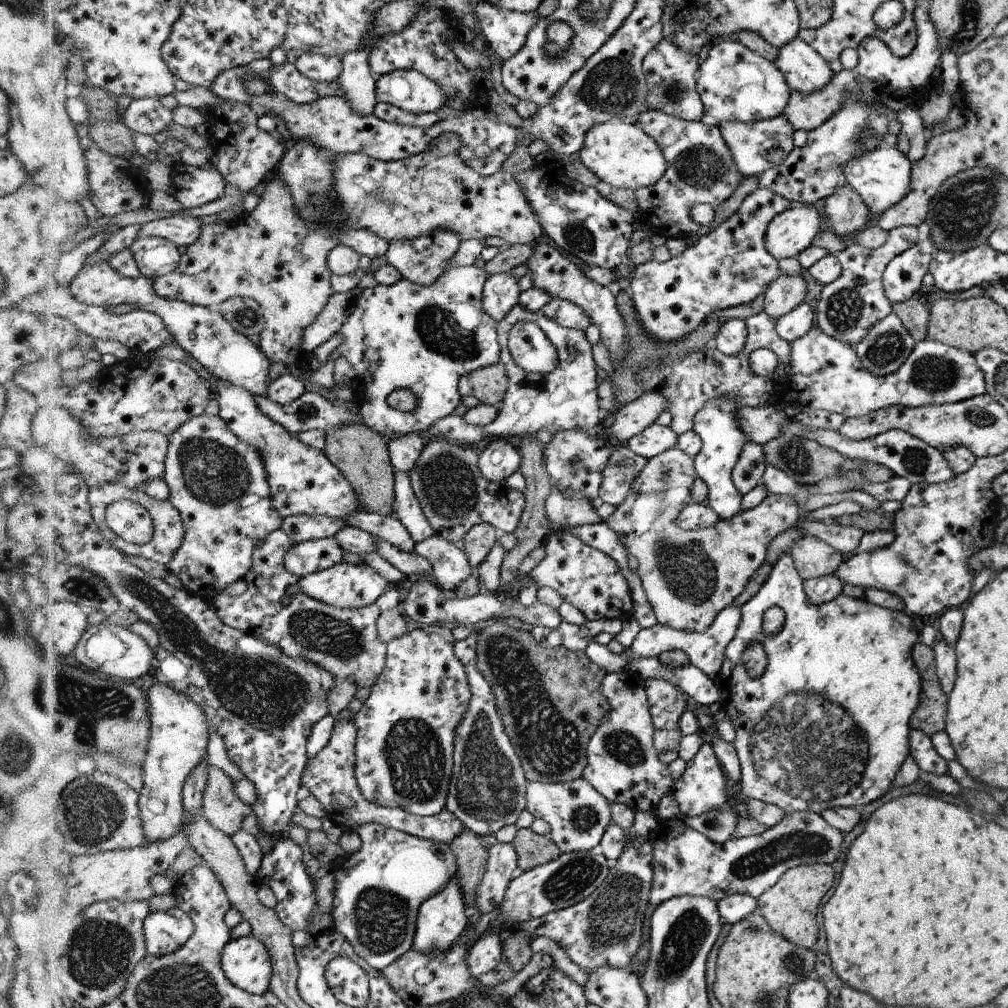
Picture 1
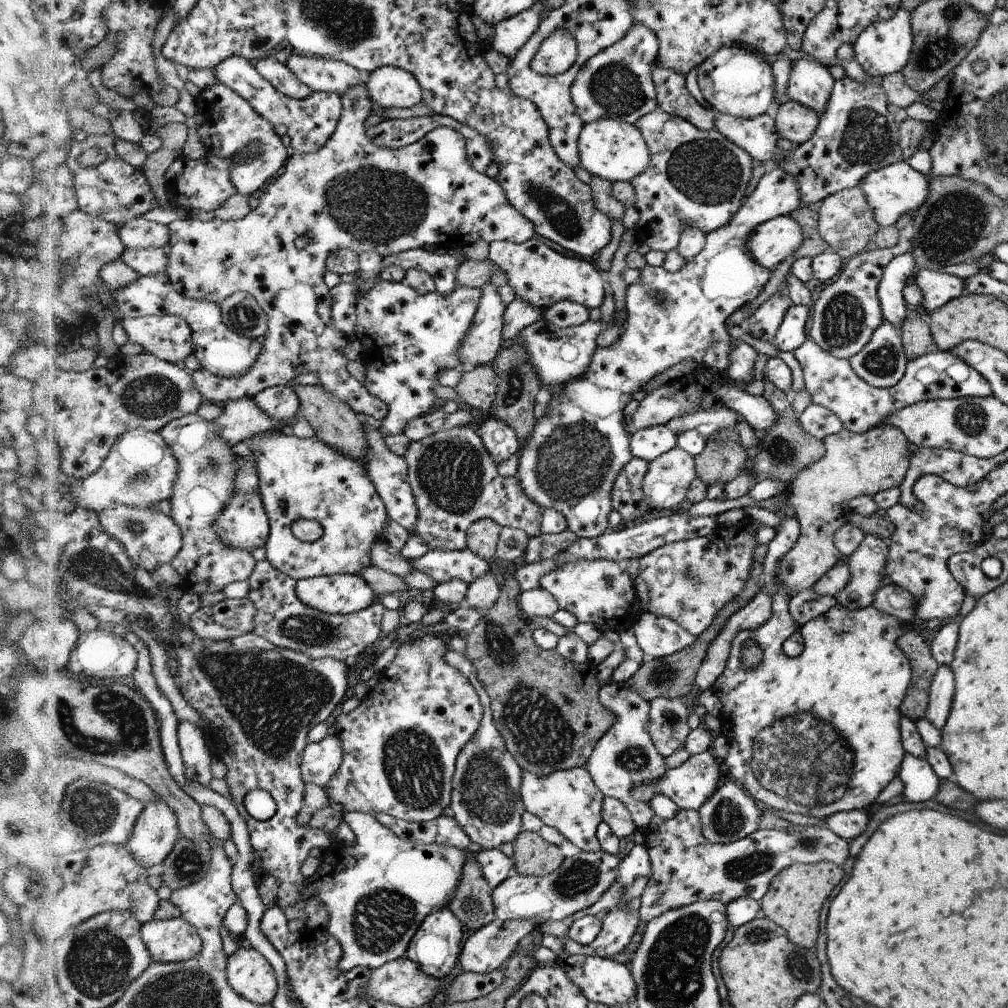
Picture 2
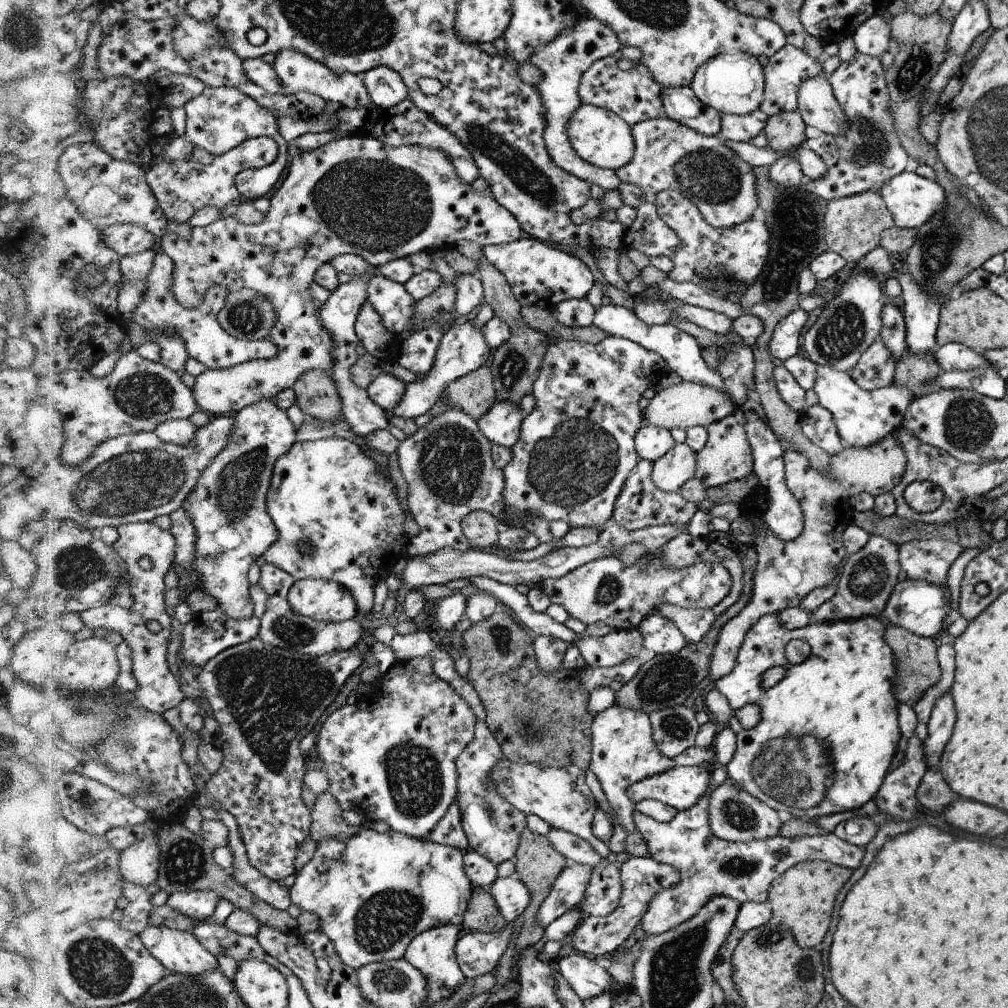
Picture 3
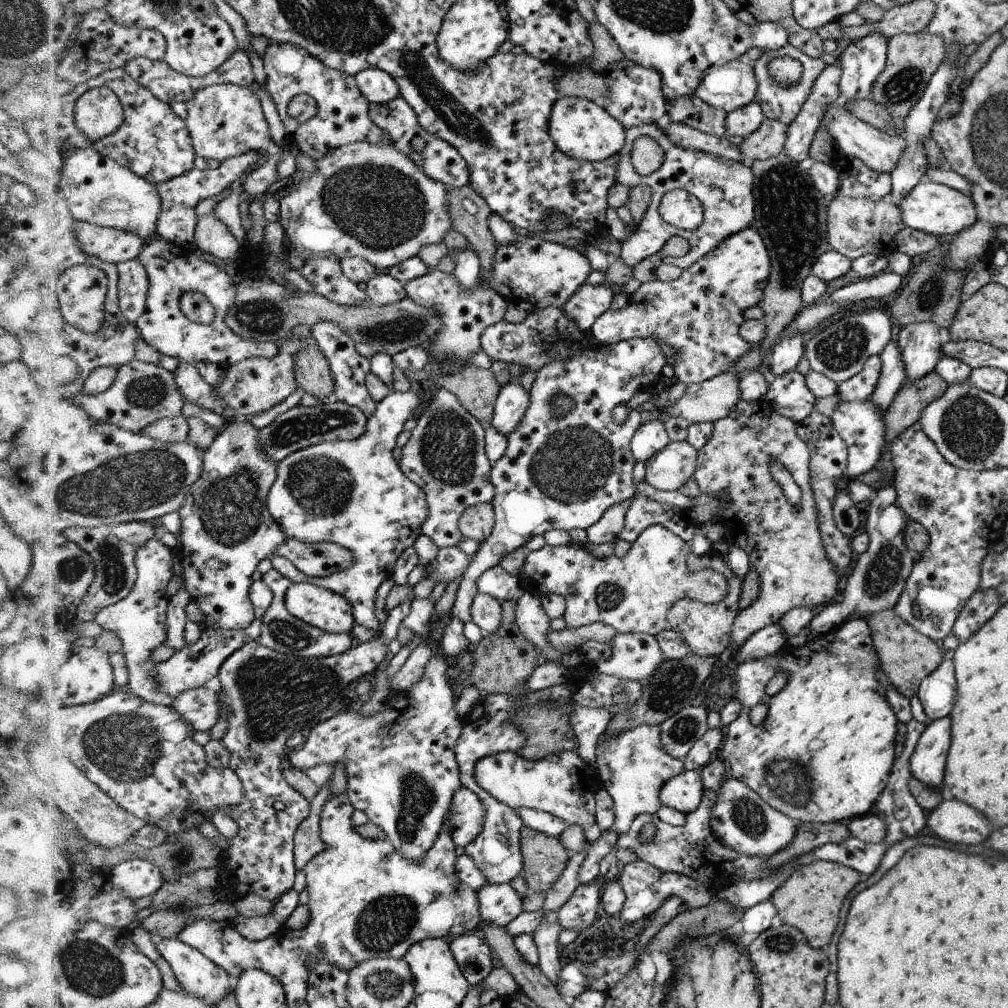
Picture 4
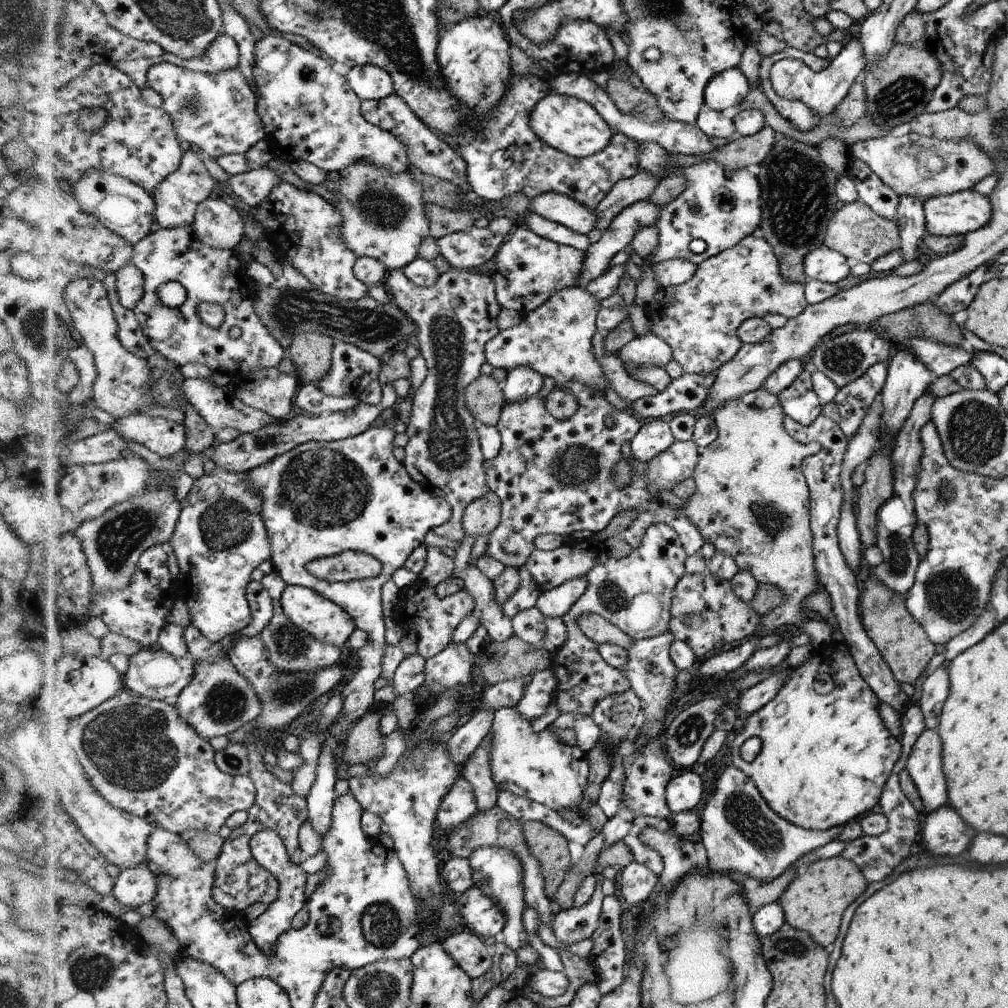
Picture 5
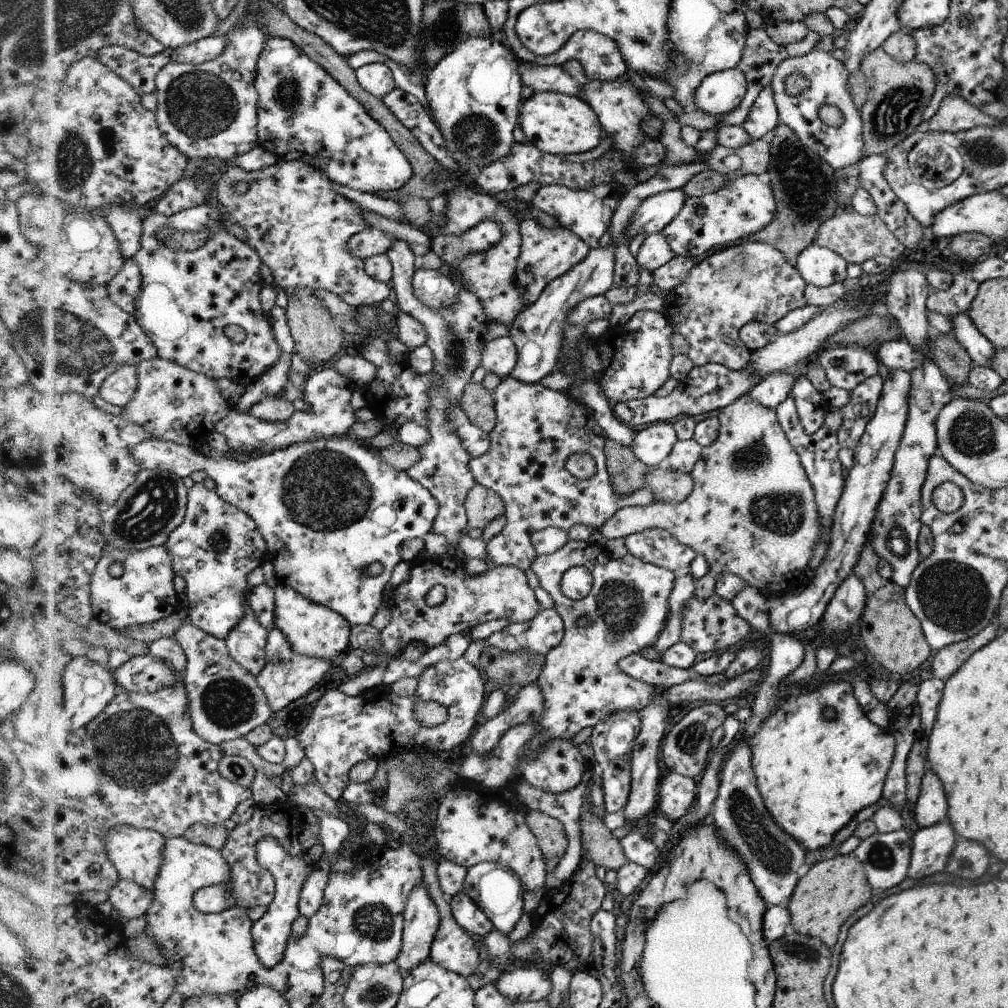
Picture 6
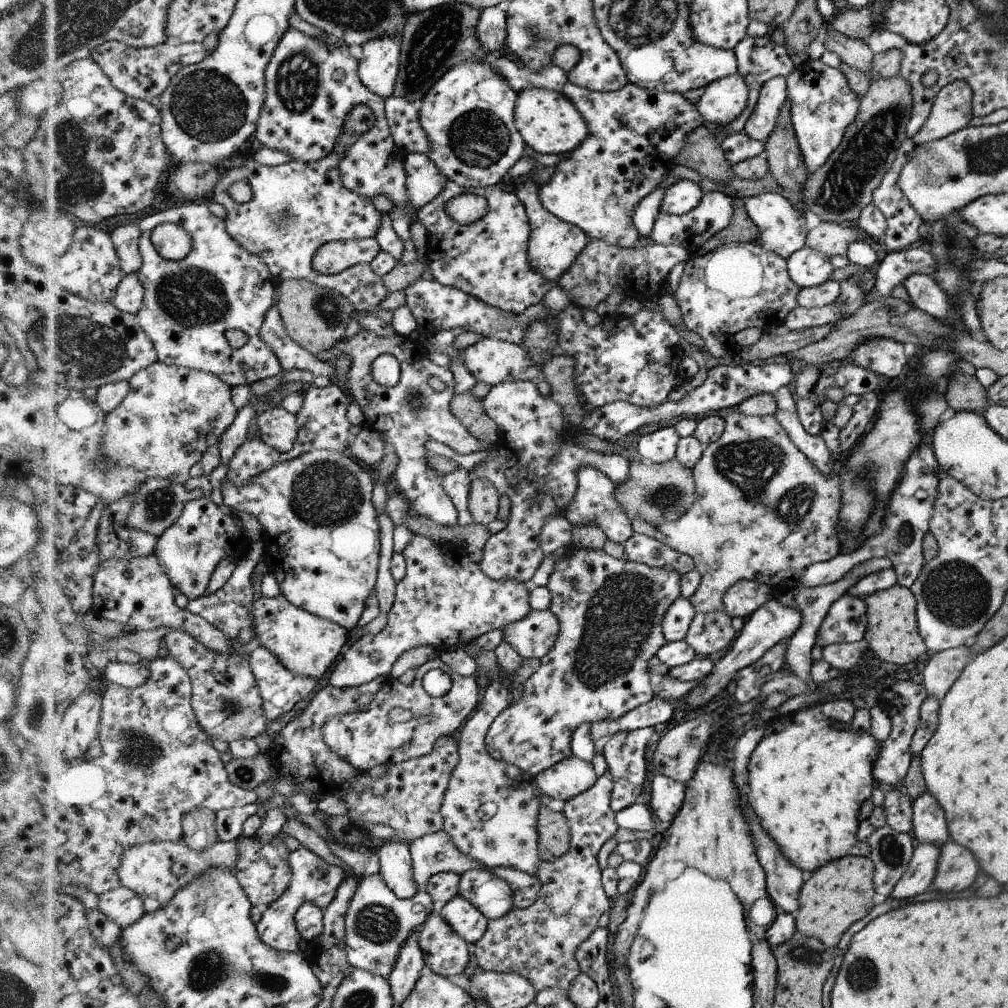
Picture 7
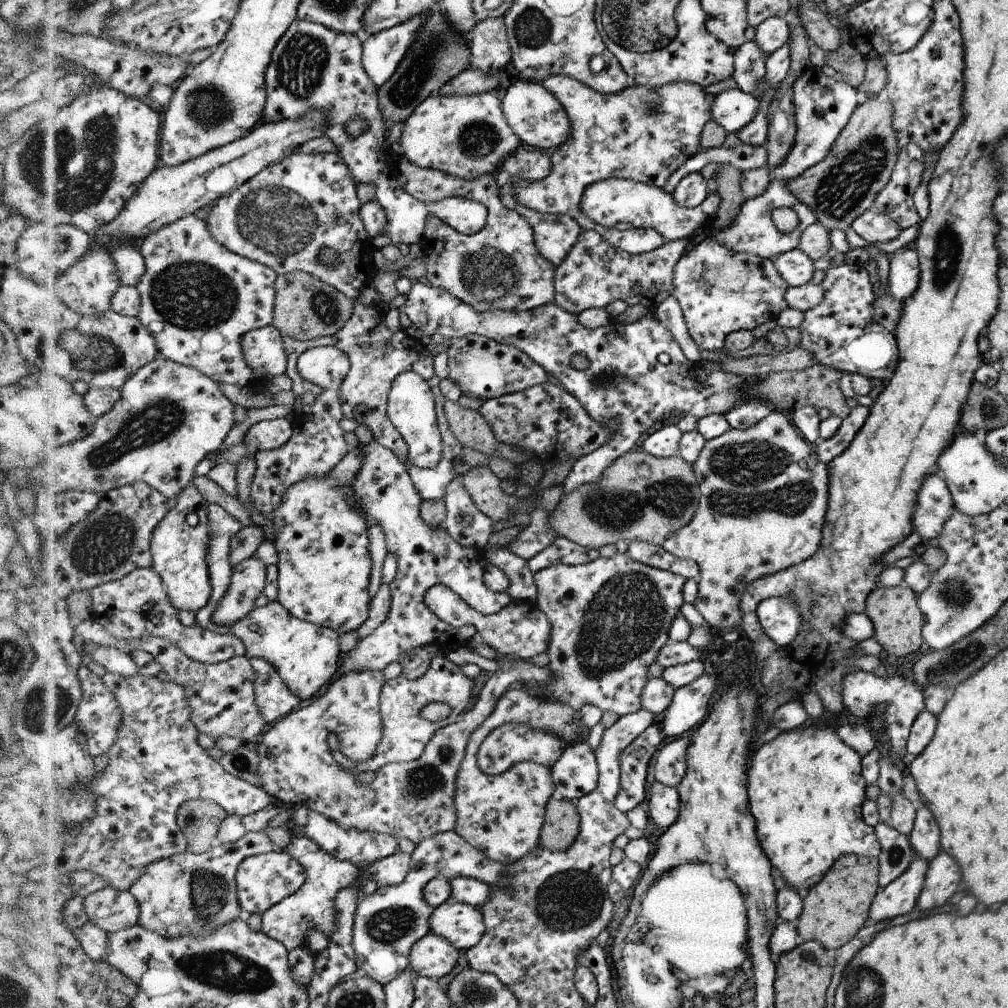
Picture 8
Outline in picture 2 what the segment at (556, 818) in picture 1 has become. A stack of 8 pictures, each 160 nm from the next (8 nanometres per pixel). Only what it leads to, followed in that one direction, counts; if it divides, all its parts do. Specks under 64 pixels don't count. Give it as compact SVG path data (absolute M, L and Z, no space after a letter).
M586 767L554 771L546 776L526 771L521 778L520 793L526 810L541 818L544 825L556 828L582 851L595 853L601 850L596 834L597 826L602 822L604 795Z

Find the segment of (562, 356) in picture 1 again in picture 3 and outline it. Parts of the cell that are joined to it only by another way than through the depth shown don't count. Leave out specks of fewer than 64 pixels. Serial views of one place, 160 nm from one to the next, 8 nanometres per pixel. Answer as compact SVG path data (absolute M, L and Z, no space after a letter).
M610 304L597 307L593 327L610 331L616 338L631 340L646 350L656 352L669 366L669 370L676 372L683 381L713 386L728 393L719 372L708 368L707 362L704 362L701 355L702 347L698 345L696 339L674 325L649 325L642 322L630 309Z

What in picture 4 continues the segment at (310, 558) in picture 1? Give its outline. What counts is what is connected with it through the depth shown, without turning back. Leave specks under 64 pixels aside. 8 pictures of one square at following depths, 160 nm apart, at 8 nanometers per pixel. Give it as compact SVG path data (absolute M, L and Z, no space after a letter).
M410 390L403 393L392 391L376 405L357 438L350 441L321 442L297 450L286 460L279 462L279 477L269 496L271 513L286 534L303 543L336 543L350 549L355 556L355 563L349 569L327 577L310 577L296 570L295 562L286 557L273 559L274 568L285 574L293 583L309 582L342 595L353 607L356 624L378 634L381 630L381 619L377 610L378 590L392 576L400 554L412 547L417 538L424 534L424 526L430 514L425 491L406 476L392 455L397 438L404 430L404 423L413 418L418 406L418 393L412 393Z

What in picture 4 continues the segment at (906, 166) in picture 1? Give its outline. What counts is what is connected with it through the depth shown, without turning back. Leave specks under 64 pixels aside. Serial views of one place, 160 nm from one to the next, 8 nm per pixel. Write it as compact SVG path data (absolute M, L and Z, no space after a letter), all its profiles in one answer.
M920 181L912 192L901 202L901 214L904 226L938 235L943 239L956 236L960 232L976 224L977 206L972 195L959 188L942 183Z

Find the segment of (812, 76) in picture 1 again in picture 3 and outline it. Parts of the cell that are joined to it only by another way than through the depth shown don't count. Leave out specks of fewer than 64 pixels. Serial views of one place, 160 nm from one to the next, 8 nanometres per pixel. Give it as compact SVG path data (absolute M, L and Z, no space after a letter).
M824 74L818 77L810 77L802 82L799 87L797 111L805 119L808 126L816 126L820 132L827 135L840 136L845 135L849 129L849 118L844 112L841 104L838 102L836 95L833 93L833 85Z

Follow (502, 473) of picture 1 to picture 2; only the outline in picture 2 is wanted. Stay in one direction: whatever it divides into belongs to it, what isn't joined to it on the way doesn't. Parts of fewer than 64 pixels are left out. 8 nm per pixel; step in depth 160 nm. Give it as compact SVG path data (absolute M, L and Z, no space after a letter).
M493 415L479 424L479 434L495 464L507 461L513 454L518 454L520 442L517 432L505 421Z

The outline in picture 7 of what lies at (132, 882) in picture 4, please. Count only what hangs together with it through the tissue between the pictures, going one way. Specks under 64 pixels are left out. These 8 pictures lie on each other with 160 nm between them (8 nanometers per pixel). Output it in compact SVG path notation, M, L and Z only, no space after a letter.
M126 886L100 896L98 909L116 921L124 930L129 929L147 915L145 899Z

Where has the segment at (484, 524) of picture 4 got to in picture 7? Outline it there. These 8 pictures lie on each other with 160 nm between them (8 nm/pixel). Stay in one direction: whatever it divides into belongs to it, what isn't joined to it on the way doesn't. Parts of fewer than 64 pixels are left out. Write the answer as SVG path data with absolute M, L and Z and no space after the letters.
M473 477L469 489L469 510L474 524L490 524L498 514L500 491L488 479Z

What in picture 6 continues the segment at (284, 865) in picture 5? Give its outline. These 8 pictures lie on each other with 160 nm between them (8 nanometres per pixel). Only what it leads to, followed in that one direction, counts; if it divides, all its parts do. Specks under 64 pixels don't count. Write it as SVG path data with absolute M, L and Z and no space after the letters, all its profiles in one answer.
M266 837L259 843L259 858L262 866L270 869L277 878L277 897L268 907L265 915L255 922L253 933L257 946L257 953L262 962L272 968L280 964L286 956L289 942L292 940L294 920L300 914L300 888L305 886L304 880L310 878L312 866L300 862L300 856L293 855L276 837Z

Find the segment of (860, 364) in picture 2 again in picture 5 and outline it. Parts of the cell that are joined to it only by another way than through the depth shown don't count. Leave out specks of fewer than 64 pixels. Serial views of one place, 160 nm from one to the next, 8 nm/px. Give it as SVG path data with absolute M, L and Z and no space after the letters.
M887 363L872 366L862 377L843 386L834 397L834 404L840 414L838 426L848 438L848 444L859 432L863 419L869 414L869 408L888 380Z

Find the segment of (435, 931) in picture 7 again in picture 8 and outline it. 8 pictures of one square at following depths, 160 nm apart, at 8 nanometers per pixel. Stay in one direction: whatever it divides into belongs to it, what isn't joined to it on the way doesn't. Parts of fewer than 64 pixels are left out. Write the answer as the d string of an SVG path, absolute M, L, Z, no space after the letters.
M430 931L412 949L409 967L420 977L442 978L452 972L458 958L460 952L453 943Z

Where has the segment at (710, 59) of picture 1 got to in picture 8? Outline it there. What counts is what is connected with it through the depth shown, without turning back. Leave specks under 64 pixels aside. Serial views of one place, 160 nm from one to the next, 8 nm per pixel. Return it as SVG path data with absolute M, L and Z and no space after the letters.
M739 87L726 89L715 96L711 109L712 120L729 133L738 134L750 126L759 112L759 101L755 94Z

